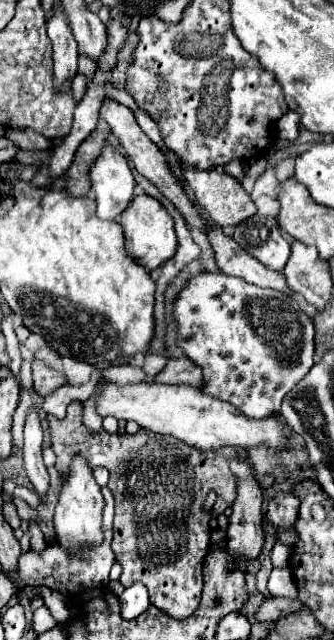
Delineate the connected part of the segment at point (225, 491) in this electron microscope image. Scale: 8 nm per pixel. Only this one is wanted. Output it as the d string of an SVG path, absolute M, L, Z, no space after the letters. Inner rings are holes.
M73 401L67 407L67 417L57 419L49 415L53 451L57 455L57 469L59 473L67 473L71 457L83 453L89 467L107 467L111 477L107 487L115 497L115 519L113 519L113 553L115 559L123 565L123 573L119 577L121 585L129 587L135 581L143 581L149 587L149 597L153 603L165 601L165 611L173 617L187 617L199 605L199 595L203 587L203 559L207 555L211 529L209 519L223 513L227 507L233 505L237 491L235 491L235 477L229 471L229 461L237 457L233 447L219 447L209 451L199 451L197 447L189 447L179 439L171 439L169 435L155 435L151 431L139 431L135 435L111 435L105 429L91 431L83 425L83 403ZM209 491L217 493L217 501L213 505L213 513L203 511L203 501Z

